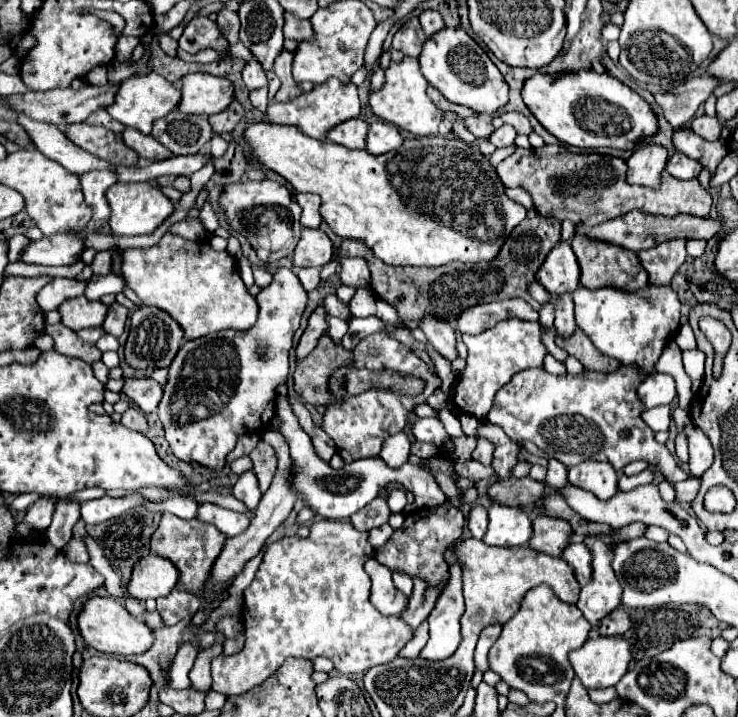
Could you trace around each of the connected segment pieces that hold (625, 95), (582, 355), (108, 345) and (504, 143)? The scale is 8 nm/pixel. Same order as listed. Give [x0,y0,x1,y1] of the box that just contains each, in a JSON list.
[[524,71,658,149],[556,329,618,371],[96,333,120,351],[490,123,516,147]]

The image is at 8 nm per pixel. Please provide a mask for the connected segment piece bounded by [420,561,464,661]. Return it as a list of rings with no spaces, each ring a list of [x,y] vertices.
[[[460,563],[450,565],[450,583],[442,591],[432,609],[430,623],[430,639],[422,649],[420,657],[430,661],[440,661],[450,657],[460,645],[460,617],[464,613],[462,599],[462,567]]]

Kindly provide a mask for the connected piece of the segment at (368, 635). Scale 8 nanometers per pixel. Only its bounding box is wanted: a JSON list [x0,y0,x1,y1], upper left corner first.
[212,519,414,695]

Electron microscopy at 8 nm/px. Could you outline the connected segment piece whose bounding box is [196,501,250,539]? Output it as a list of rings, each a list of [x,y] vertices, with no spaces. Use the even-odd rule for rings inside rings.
[[[198,501],[196,519],[200,523],[214,525],[228,539],[240,535],[250,525],[250,517],[248,515],[236,513],[236,511],[230,511],[230,509],[224,509],[224,507],[214,505],[214,503],[208,503],[208,501]]]

